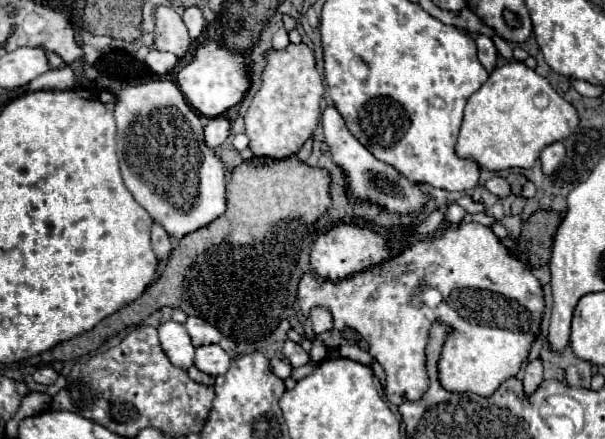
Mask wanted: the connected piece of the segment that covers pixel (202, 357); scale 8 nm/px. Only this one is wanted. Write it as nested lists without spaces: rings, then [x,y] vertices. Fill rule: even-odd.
[[[203,345],[195,351],[195,367],[207,375],[223,375],[231,365],[229,355],[219,345]]]

